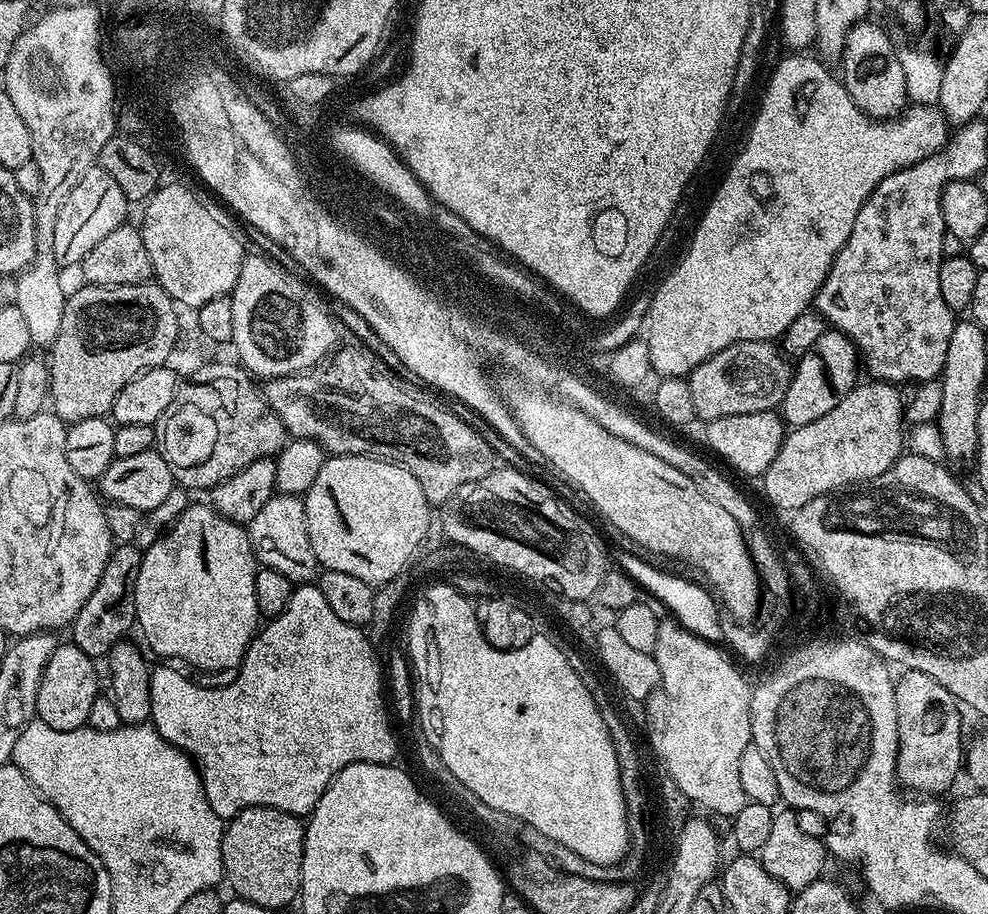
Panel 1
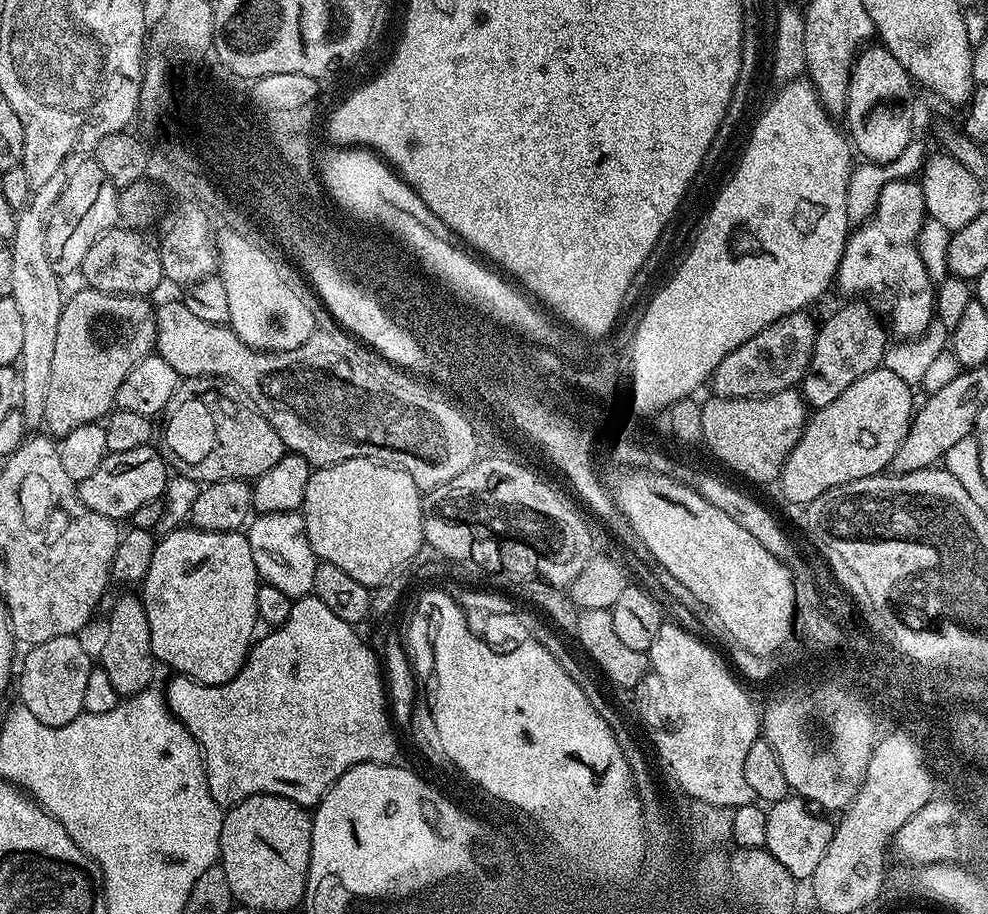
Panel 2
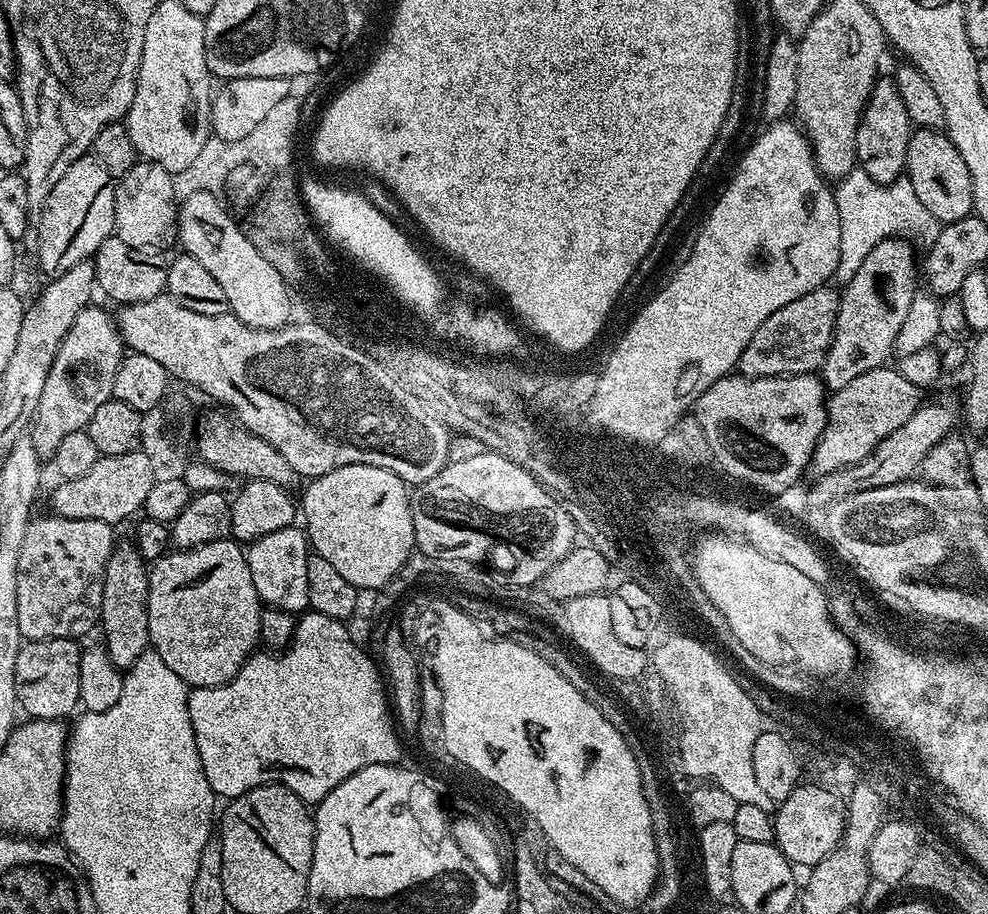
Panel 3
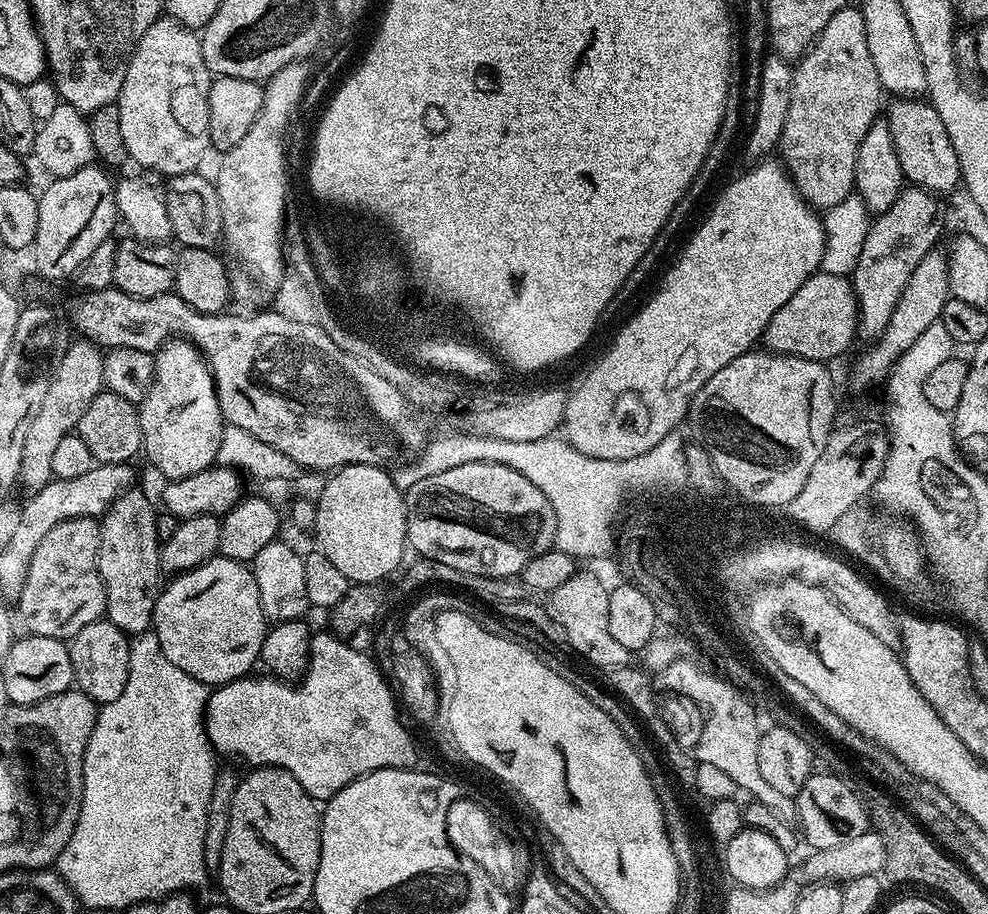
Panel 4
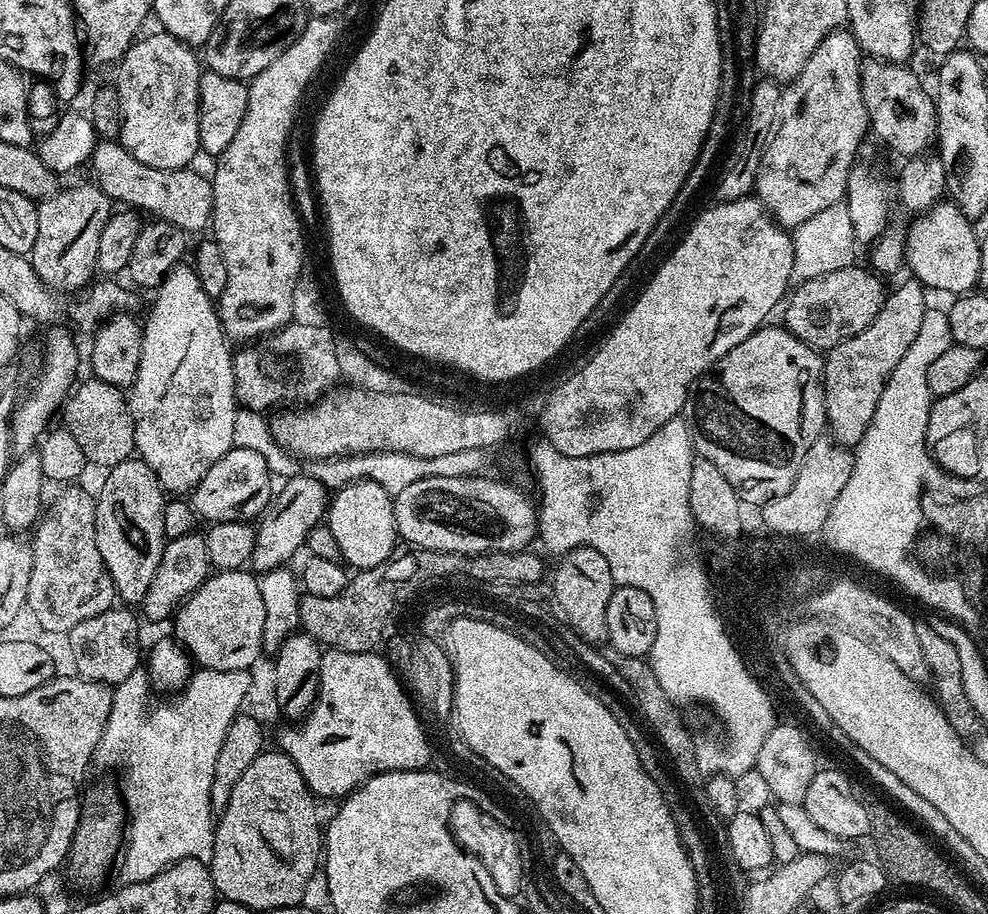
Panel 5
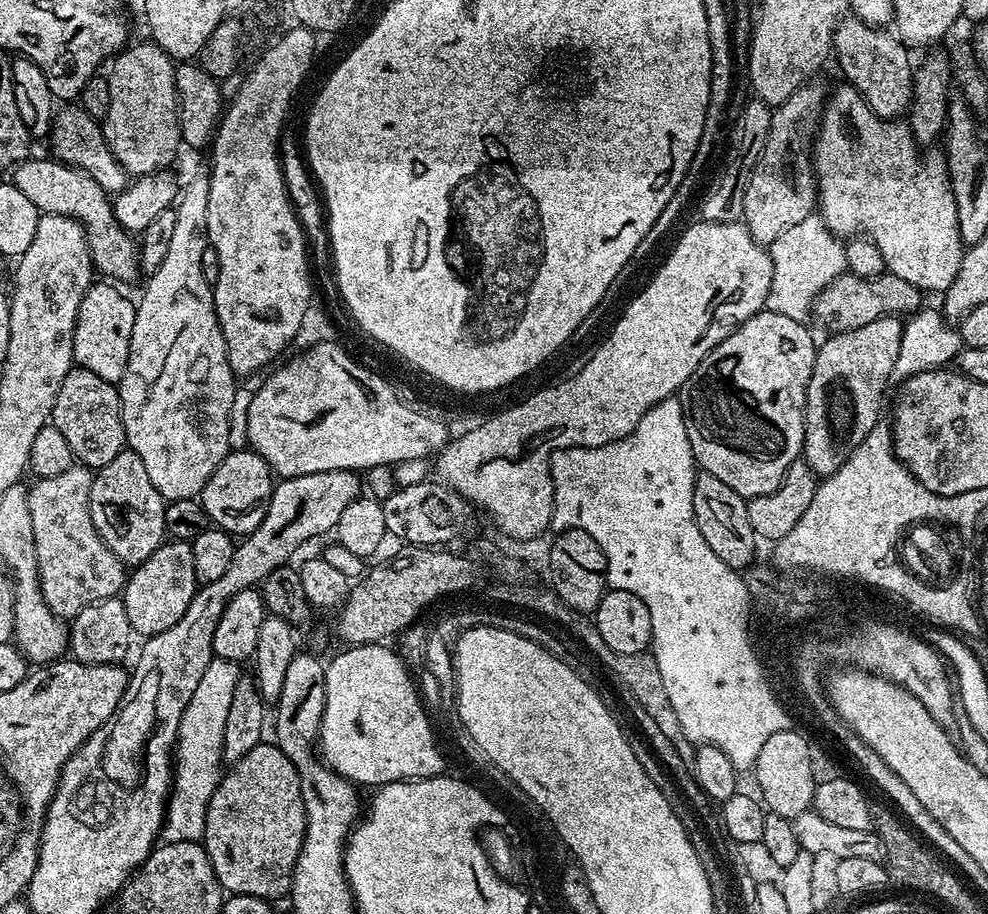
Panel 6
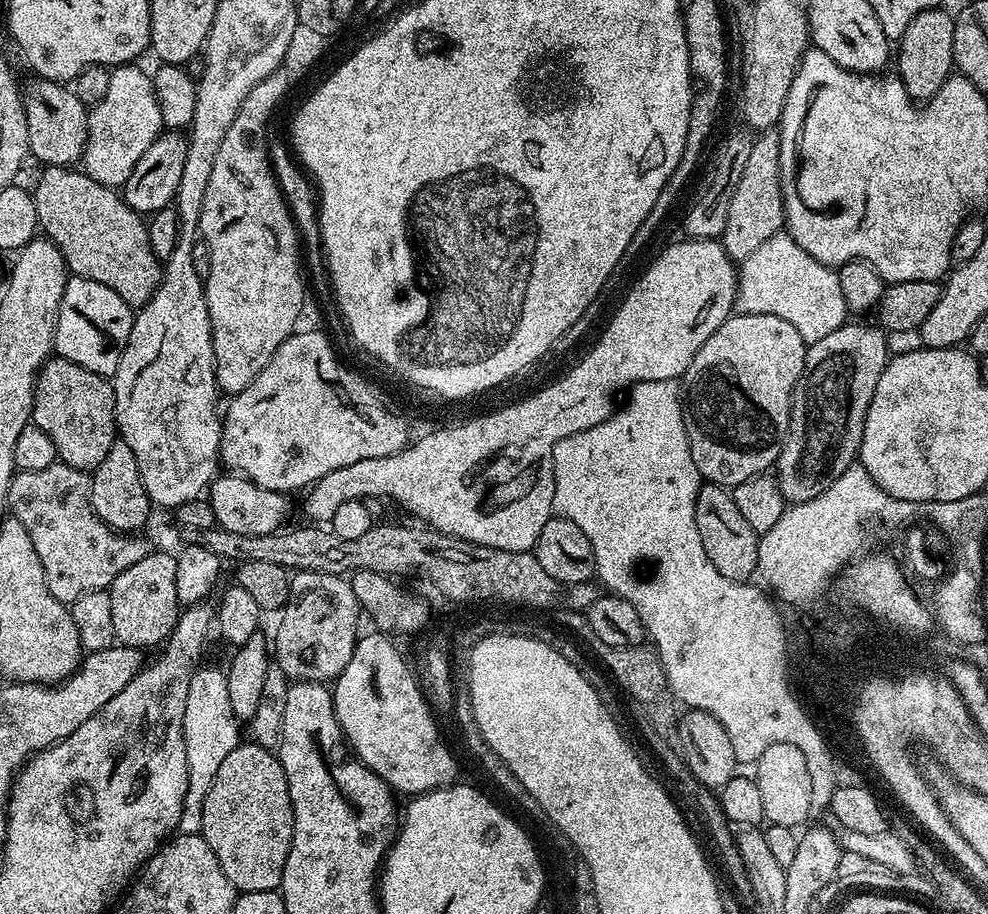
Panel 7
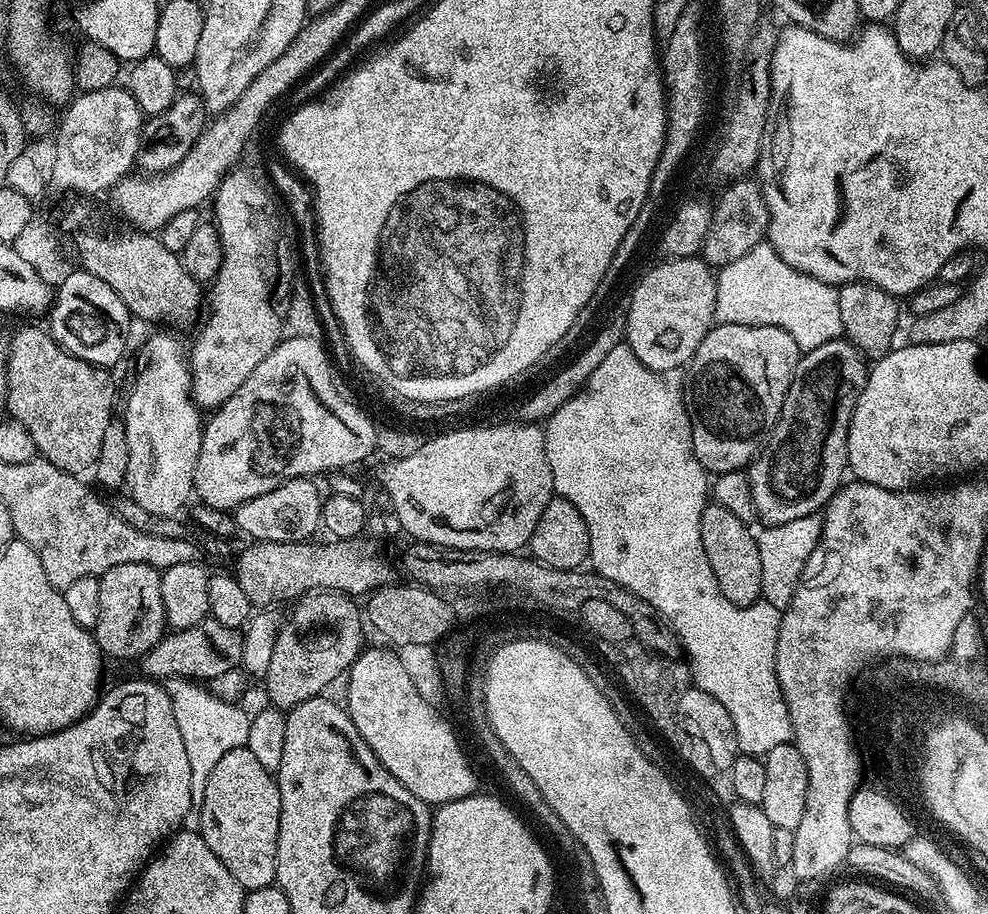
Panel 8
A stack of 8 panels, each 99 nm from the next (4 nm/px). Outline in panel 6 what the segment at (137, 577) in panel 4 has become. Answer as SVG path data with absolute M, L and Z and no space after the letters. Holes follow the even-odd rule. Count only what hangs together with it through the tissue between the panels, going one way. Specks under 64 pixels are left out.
M131 450L118 454L118 458L106 462L106 466L95 469L88 484L88 505L90 518L113 557L125 566L135 566L146 562L158 546L165 543L164 510L166 502L154 490L142 466L142 458Z

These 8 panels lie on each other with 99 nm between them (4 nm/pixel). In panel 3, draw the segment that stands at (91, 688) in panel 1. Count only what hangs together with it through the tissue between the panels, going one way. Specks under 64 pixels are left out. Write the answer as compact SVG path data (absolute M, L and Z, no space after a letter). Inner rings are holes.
M29 640L21 643L18 658L14 662L14 682L16 683L16 703L28 711L33 720L64 720L77 711L80 703L78 690L78 666L80 665L81 645L74 640Z

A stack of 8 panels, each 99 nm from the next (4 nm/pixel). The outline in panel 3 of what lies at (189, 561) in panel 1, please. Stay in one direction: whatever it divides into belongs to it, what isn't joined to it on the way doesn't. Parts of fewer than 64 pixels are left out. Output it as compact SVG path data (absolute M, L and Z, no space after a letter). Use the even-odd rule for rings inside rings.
M231 538L215 540L197 548L169 551L151 565L148 573L148 639L150 648L151 651L160 655L162 662L166 662L166 666L170 666L170 670L174 670L174 674L178 674L178 678L185 680L192 688L217 688L226 682L230 682L239 674L249 656L257 651L260 638L261 611L260 595L258 590L254 590L254 578L250 578L250 566L245 549Z

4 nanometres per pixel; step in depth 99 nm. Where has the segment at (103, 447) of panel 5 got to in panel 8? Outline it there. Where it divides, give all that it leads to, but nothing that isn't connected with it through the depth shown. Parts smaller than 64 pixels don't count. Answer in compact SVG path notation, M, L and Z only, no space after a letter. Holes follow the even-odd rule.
M43 327L40 328L24 328L16 337L14 335L11 337L8 346L8 407L6 412L11 419L22 422L22 426L26 426L30 438L34 438L34 446L36 447L37 453L39 453L43 459L54 462L54 466L58 466L58 470L84 474L87 468L88 471L95 469L98 450L102 450L102 437L106 434L106 426L110 426L114 422L112 407L114 407L115 404L117 407L118 396L116 400L116 388L112 385L113 373L107 368L99 368L90 362L82 362L82 358L74 358L74 354L70 354L66 351L66 349L52 337L51 332L45 330Z

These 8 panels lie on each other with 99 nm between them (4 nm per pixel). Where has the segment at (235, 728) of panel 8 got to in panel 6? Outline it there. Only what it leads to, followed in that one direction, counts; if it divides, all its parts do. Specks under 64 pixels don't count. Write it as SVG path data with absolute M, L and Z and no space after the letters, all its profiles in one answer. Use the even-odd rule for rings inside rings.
M221 656L213 658L210 666L206 666L206 674L202 674L202 682L198 682L198 690L194 690L194 698L190 698L190 706L182 714L174 749L172 791L159 835L165 844L203 841L206 810L222 775L222 730L226 730L226 713L230 710L230 698L234 698L234 686L242 679L240 668L237 661Z

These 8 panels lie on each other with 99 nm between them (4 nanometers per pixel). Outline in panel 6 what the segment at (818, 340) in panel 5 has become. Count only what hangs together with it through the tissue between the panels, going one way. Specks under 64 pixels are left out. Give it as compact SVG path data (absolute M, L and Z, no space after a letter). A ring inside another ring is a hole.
M885 270L881 276L855 276L845 272L843 276L834 277L818 294L812 303L812 316L820 319L829 329L829 333L858 330L858 326L867 326L883 316L903 317L905 314L919 312L922 307L922 290L906 278L898 278Z

